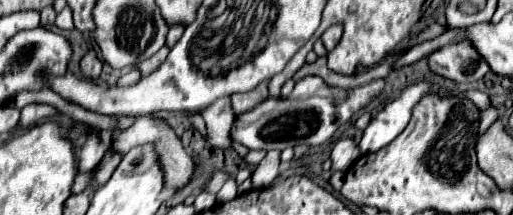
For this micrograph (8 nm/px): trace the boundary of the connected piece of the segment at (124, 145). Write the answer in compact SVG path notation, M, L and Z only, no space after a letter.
M153 115L135 117L135 123L128 129L118 133L113 140L113 147L119 153L127 153L133 147L139 147L139 145L153 145L155 147L159 163L163 167L163 175L165 175L165 185L167 187L181 189L183 185L189 183L189 179L193 175L193 161L187 155L187 151L183 149L183 145L179 141L179 137L175 135L173 127L165 119L159 119L159 117L153 117Z

